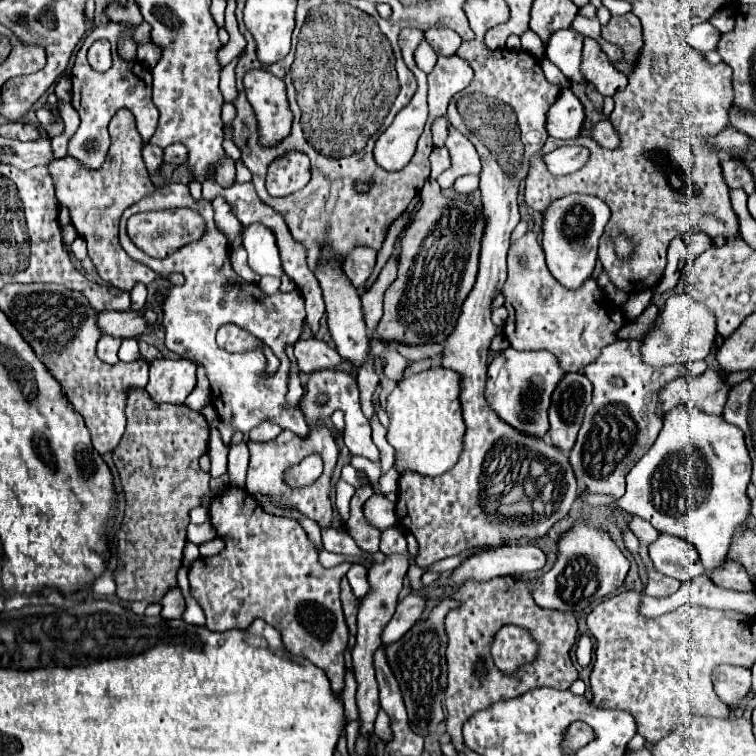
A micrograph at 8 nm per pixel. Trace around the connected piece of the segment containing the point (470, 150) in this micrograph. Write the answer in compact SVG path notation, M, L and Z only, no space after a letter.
M449 124L449 136L445 140L445 146L451 154L453 166L437 178L437 182L443 190L451 188L453 182L463 174L479 174L479 166L481 166L475 146L463 134L459 134L459 130L455 130L451 124Z

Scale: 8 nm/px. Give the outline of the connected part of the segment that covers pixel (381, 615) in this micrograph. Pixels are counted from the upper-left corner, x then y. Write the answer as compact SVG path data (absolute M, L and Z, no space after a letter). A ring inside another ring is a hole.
M391 554L381 564L373 564L369 570L369 584L371 594L361 600L359 616L357 616L357 644L353 648L353 666L355 666L355 680L357 680L357 708L361 718L361 736L373 734L373 722L379 712L379 694L377 694L377 680L375 680L375 668L373 668L373 654L381 646L381 632L389 624L389 620L395 614L397 596L403 588L403 578L409 568L409 556L405 554Z

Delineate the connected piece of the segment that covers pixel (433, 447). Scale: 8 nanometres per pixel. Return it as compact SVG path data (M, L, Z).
M431 366L425 372L413 374L399 382L395 390L387 396L385 410L389 414L389 428L387 428L387 442L395 448L395 470L403 474L405 470L413 470L423 476L441 476L443 472L451 470L461 454L461 442L465 434L465 422L461 416L461 404L459 404L459 386L461 376L445 368L435 368Z

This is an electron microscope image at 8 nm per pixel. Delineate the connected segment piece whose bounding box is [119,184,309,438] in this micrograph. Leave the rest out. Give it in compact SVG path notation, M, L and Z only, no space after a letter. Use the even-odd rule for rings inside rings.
M167 184L163 188L155 188L147 198L141 198L133 206L129 206L121 216L119 240L121 240L123 250L133 260L155 270L161 278L169 278L169 274L173 274L173 272L185 274L187 284L183 284L183 286L169 284L169 294L161 298L163 326L167 332L165 346L171 352L175 352L179 356L187 354L189 358L193 358L205 366L209 382L211 382L211 392L213 392L211 404L215 406L221 422L231 424L235 432L249 434L255 426L269 420L269 422L279 424L283 430L291 430L299 438L307 438L309 426L303 420L301 410L295 406L289 406L285 400L287 380L289 380L287 378L289 358L285 354L285 348L287 348L287 344L295 344L299 340L301 324L305 320L305 300L299 294L299 290L267 296L257 284L251 284L251 282L245 282L243 278L239 278L235 274L235 270L231 268L229 240L215 226L211 202L205 198L193 200L189 194L189 188L185 184ZM181 206L191 208L205 218L207 232L201 238L201 242L187 244L163 260L151 258L133 246L133 242L125 230L125 224L131 214L149 212L149 210L169 210L169 208L181 208ZM223 324L235 324L243 330L247 330L249 334L253 334L261 344L269 346L273 350L273 354L281 360L281 368L277 370L277 374L271 378L261 378L261 372L267 362L263 348L235 352L235 354L221 350L215 342L215 334Z

